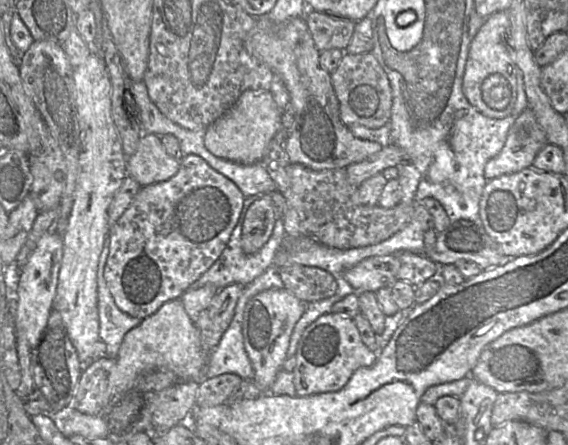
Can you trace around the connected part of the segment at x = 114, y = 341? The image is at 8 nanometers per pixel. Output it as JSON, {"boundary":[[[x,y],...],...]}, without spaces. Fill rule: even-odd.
{"boundary":[[[107,237],[97,270],[99,336],[106,344],[108,353],[116,358],[125,335],[138,326],[142,319],[124,313],[114,301],[104,278],[109,250],[109,237]]]}

